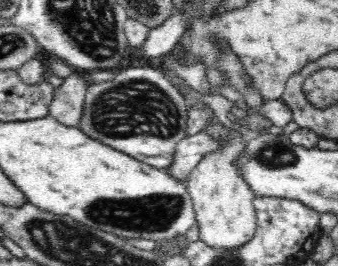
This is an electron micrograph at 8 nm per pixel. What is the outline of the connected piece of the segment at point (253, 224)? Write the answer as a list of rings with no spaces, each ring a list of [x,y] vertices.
[[[214,116],[205,123],[202,131],[218,141],[218,148],[202,156],[192,170],[190,180],[185,182],[194,205],[199,238],[212,248],[236,249],[245,245],[257,230],[257,212],[253,205],[256,196],[246,183],[239,164],[247,141],[240,132],[224,126]]]

